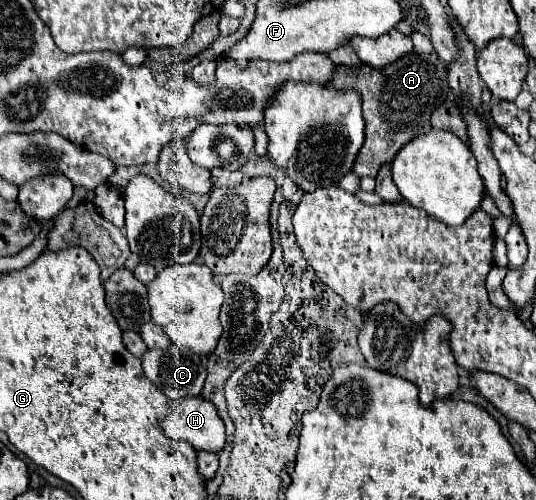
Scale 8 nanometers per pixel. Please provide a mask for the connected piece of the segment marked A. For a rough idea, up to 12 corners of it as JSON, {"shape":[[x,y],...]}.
{"shape":[[435,54],[375,70],[337,68],[337,90],[363,100],[365,142],[353,172],[431,128],[449,94]]}

